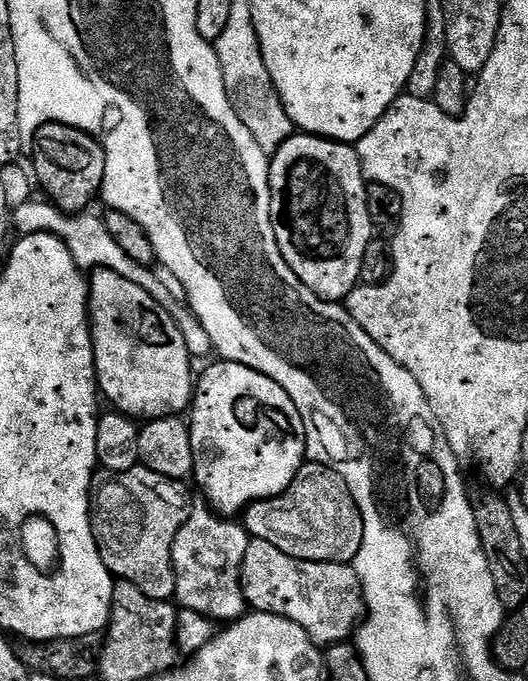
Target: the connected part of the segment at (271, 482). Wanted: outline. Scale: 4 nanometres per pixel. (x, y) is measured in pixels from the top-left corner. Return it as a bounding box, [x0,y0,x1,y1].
[190,359,308,518]

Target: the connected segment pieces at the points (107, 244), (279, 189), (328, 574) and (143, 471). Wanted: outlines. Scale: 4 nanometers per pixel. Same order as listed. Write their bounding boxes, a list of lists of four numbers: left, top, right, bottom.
[[13,201,214,360],[268,134,374,302],[242,539,366,646],[92,466,190,601]]

